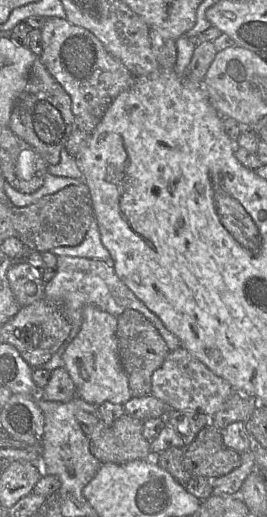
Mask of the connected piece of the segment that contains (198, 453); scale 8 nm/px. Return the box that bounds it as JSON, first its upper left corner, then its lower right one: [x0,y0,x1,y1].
[183,423,241,479]

